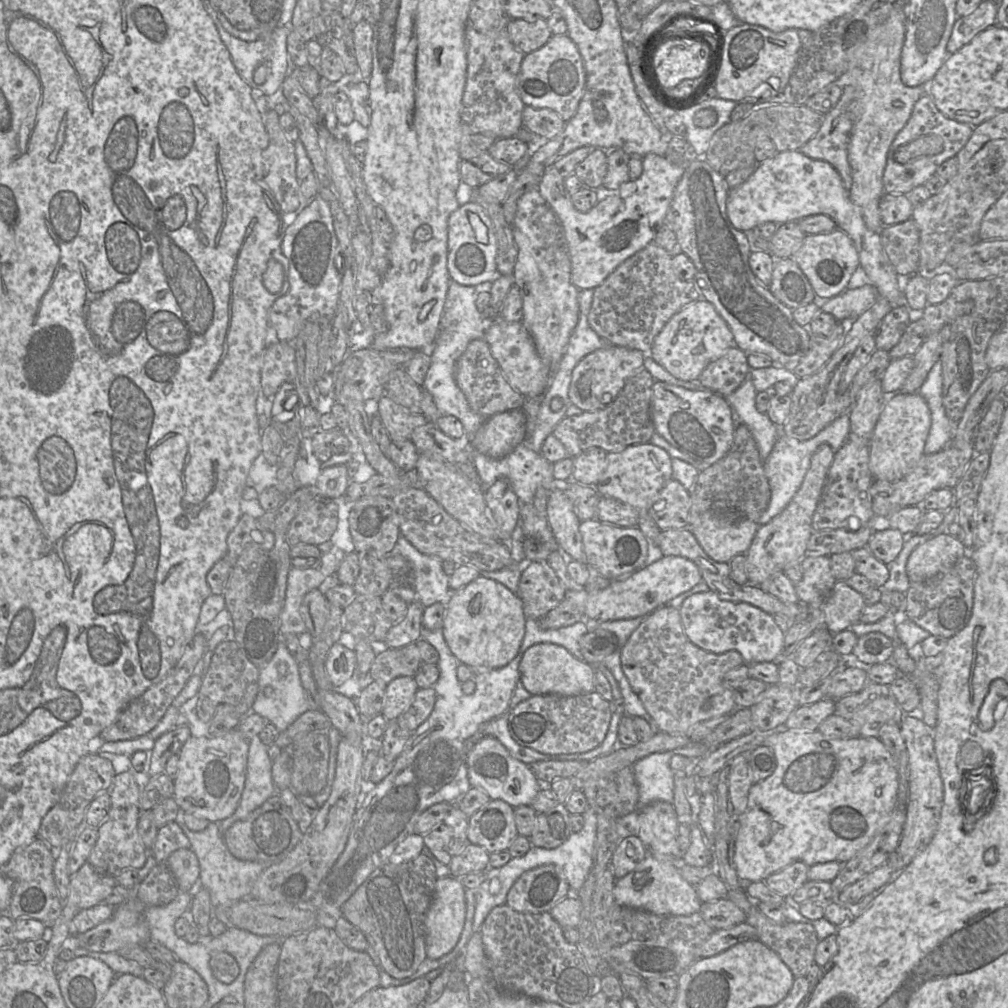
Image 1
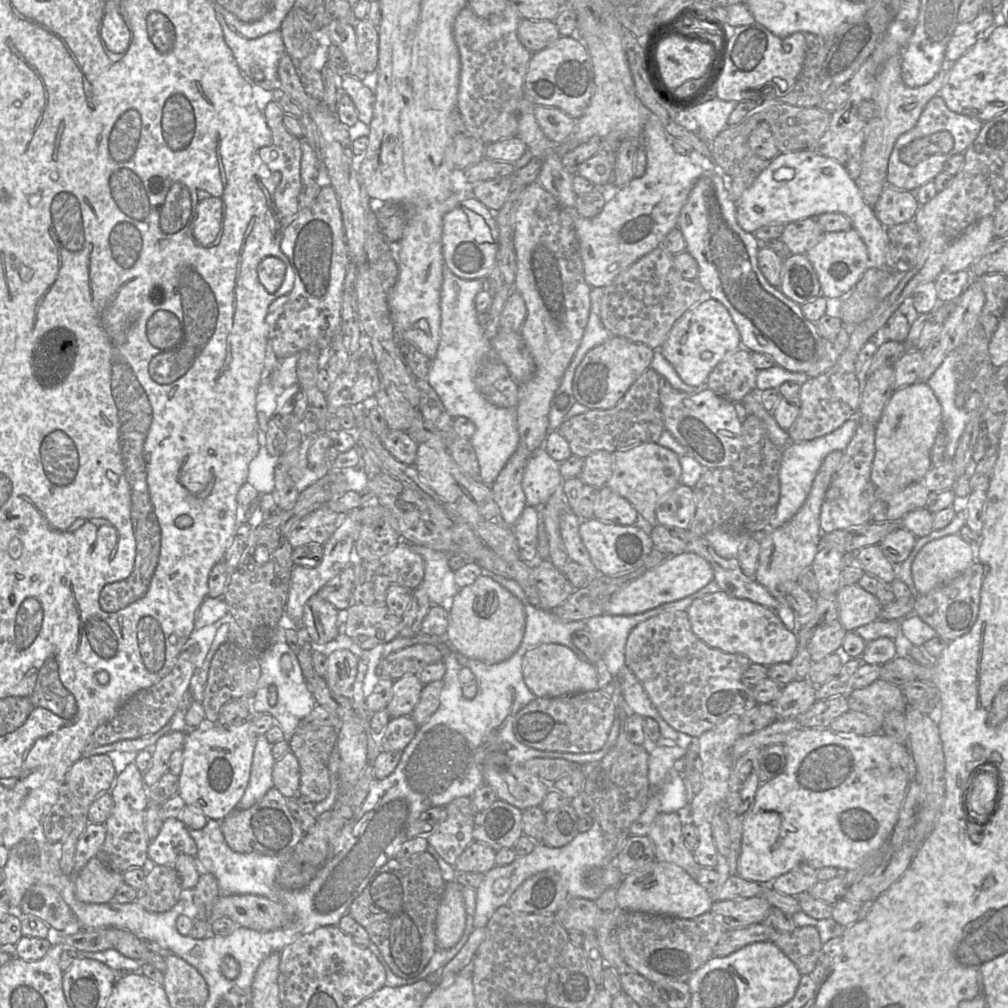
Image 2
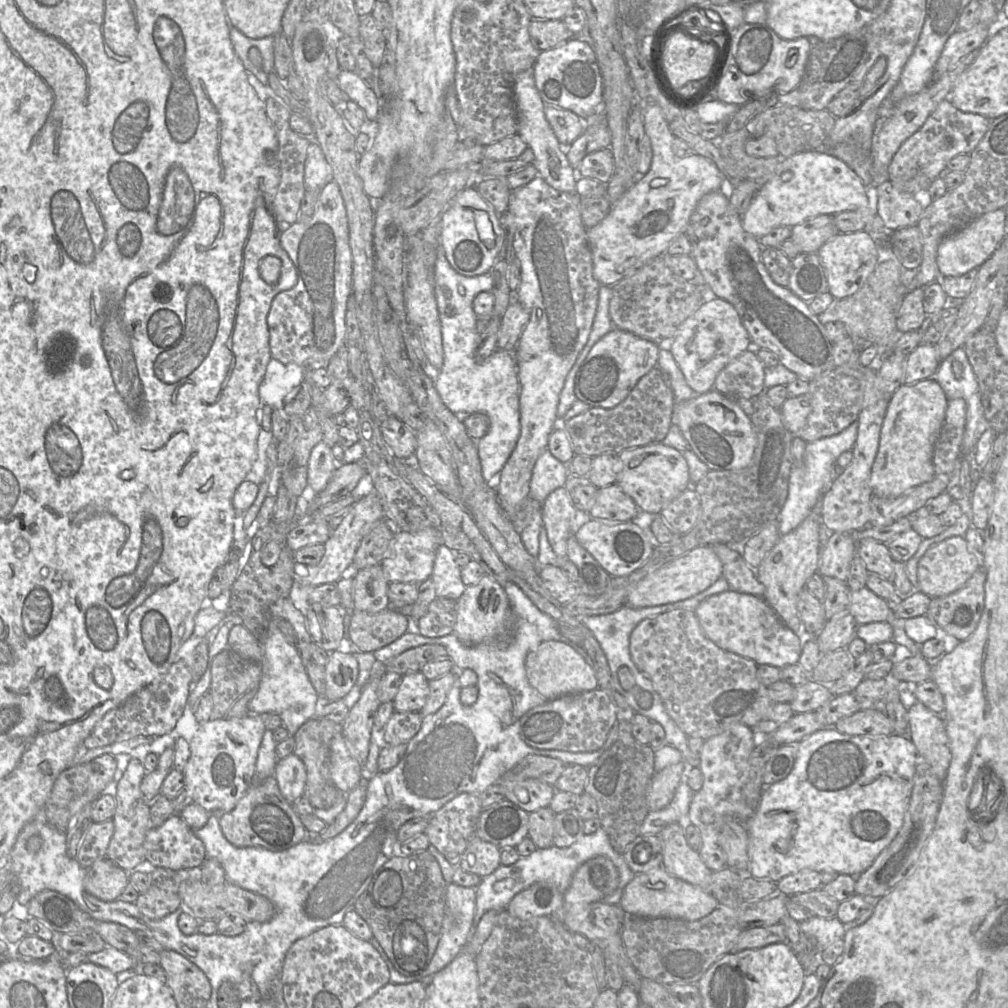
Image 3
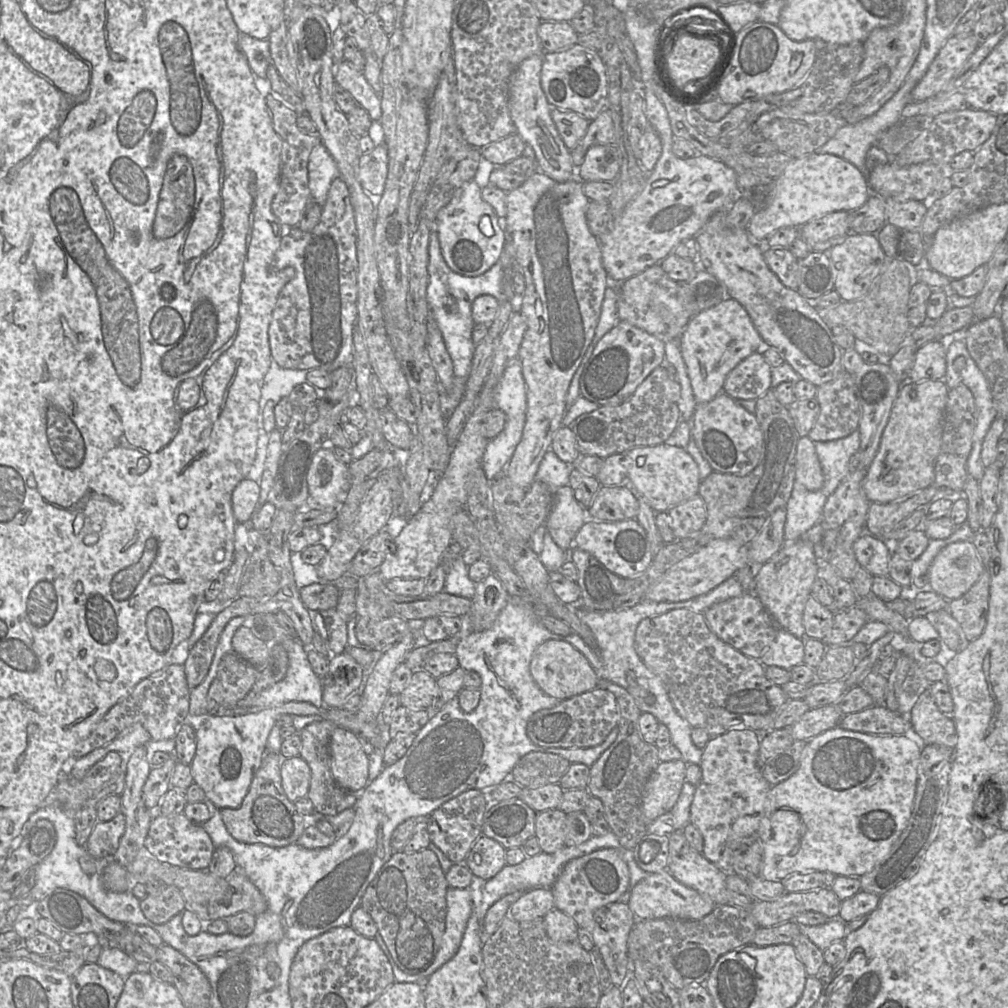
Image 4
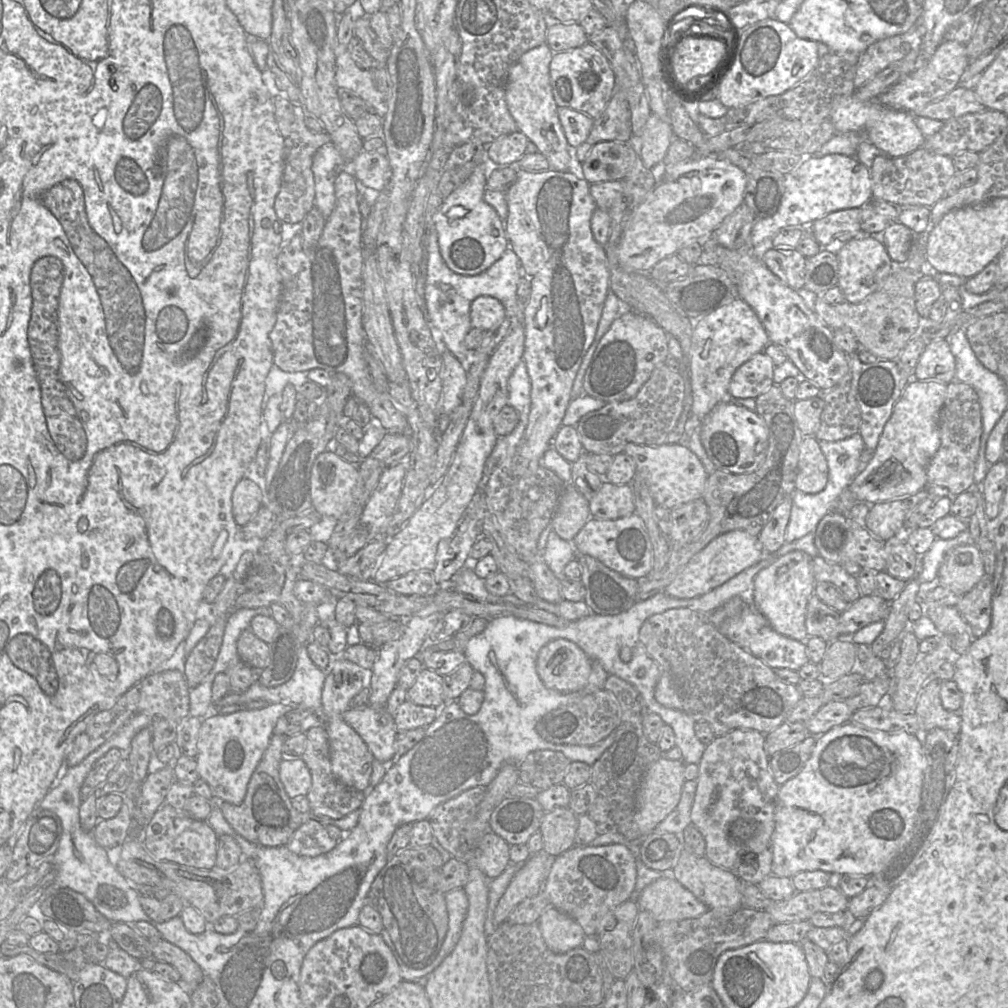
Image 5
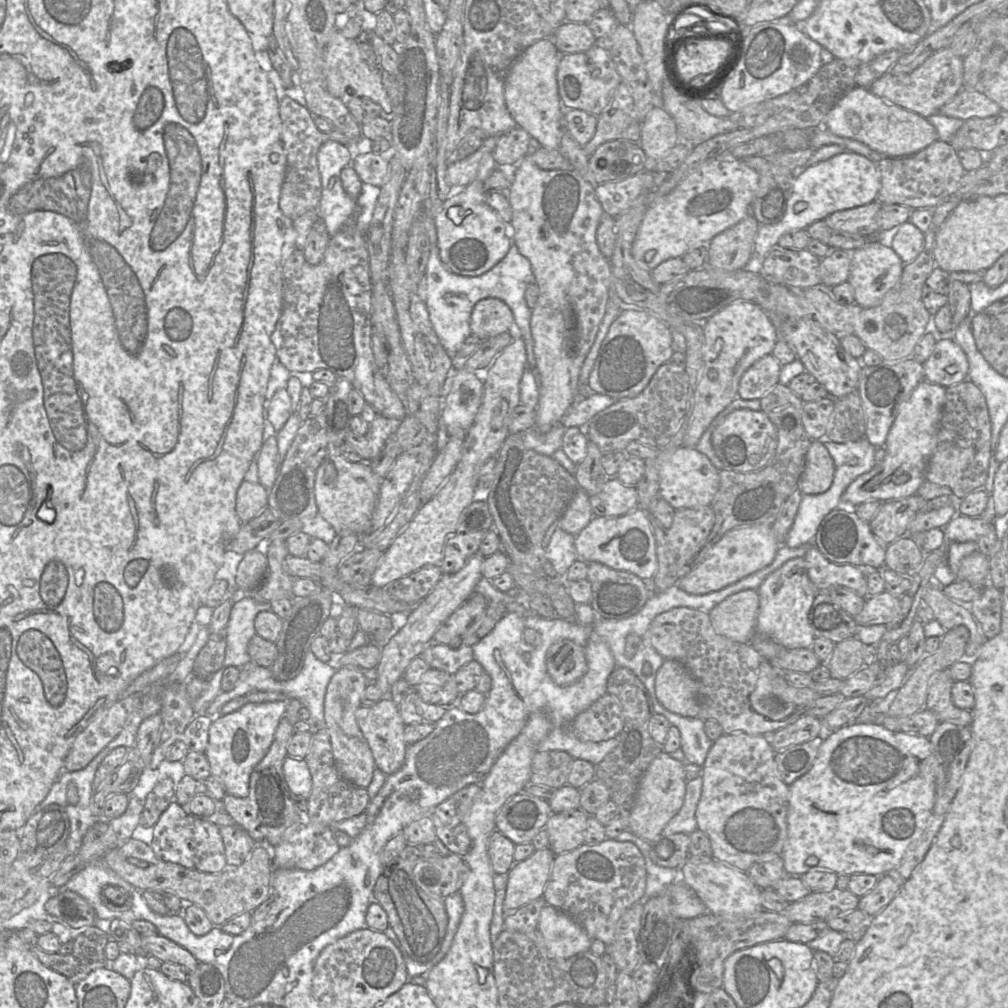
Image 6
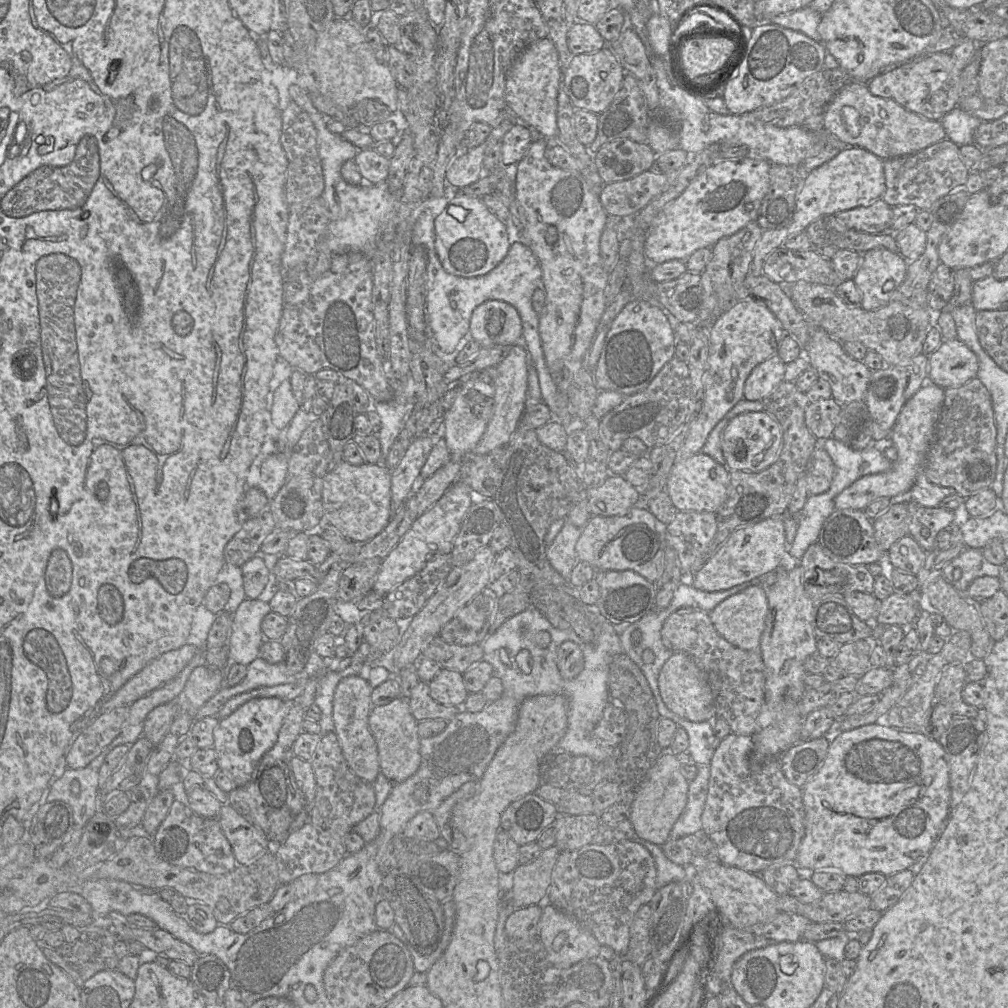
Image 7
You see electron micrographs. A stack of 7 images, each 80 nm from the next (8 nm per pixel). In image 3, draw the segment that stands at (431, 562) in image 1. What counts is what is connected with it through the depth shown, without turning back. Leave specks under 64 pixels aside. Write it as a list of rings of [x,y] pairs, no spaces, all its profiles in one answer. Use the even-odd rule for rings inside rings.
[[[443,544],[437,548],[431,579],[435,585],[437,597],[457,601],[466,586],[461,580],[461,568],[455,562],[454,552]]]

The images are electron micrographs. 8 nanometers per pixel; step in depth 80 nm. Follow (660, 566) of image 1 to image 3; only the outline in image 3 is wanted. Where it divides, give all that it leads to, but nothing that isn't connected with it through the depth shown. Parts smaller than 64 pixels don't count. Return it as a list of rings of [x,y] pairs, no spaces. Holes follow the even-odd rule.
[[[711,546],[697,547],[636,583],[628,593],[625,606],[637,609],[685,600],[714,584],[722,577],[722,570],[723,565]]]

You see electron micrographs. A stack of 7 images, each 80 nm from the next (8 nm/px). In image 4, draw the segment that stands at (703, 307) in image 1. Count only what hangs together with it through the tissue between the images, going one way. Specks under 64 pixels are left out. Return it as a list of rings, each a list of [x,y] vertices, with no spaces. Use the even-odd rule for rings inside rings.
[[[735,299],[725,300],[693,316],[678,339],[696,404],[703,404],[723,392],[728,373],[743,359],[766,345],[747,311]]]

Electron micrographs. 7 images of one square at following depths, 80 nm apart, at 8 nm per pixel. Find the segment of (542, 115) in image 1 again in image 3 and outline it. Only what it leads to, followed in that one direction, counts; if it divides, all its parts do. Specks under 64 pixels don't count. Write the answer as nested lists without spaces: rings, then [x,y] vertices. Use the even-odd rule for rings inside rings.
[[[545,104],[544,113],[559,143],[570,146],[585,130],[585,120],[570,110]]]

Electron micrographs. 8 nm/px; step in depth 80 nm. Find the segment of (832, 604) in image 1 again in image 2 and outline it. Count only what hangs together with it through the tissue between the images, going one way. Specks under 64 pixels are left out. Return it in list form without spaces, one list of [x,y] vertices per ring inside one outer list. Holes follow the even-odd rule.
[[[858,584],[842,585],[836,598],[838,621],[847,632],[879,619],[882,604]]]

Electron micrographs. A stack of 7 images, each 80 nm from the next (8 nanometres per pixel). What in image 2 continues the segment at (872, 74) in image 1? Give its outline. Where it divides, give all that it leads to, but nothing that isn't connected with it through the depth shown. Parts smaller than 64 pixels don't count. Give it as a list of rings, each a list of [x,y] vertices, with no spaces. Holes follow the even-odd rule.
[[[897,53],[882,64],[872,99],[876,105],[876,113],[864,128],[861,173],[855,182],[862,198],[871,207],[875,205],[886,185],[888,161],[897,138],[915,126],[925,105],[932,97],[938,95],[947,78],[948,66],[945,66],[927,84],[911,88],[906,86],[901,78],[901,63],[902,53]]]

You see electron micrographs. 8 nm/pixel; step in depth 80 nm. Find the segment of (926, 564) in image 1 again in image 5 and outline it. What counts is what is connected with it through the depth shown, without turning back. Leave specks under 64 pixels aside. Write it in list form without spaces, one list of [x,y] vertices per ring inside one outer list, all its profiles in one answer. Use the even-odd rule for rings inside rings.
[[[973,544],[951,549],[939,567],[937,582],[953,593],[964,596],[986,575],[979,548]]]

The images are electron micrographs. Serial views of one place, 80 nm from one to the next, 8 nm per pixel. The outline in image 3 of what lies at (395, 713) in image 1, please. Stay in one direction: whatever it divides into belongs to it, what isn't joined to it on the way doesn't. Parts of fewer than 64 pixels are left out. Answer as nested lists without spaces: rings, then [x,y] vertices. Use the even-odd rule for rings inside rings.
[[[421,671],[405,674],[393,700],[395,711],[420,712],[426,704],[429,692],[429,680]]]

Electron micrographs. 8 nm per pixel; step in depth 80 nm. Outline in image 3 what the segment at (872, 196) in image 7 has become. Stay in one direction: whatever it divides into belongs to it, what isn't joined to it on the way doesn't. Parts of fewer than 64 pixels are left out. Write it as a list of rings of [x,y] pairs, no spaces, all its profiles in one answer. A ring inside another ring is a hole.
[[[807,150],[781,159],[774,175],[758,188],[741,222],[745,231],[759,239],[775,227],[793,227],[818,215],[857,210],[868,203],[869,191],[845,162],[824,150]],[[785,171],[793,174],[788,181],[781,179]]]

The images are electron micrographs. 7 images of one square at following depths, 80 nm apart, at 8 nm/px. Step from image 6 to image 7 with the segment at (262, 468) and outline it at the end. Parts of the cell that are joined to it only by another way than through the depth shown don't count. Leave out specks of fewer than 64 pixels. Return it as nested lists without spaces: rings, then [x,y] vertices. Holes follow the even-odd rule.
[[[258,453],[249,468],[246,477],[246,487],[259,487],[269,501],[279,492],[285,482],[288,472],[288,453],[272,453],[265,457],[265,453]]]

